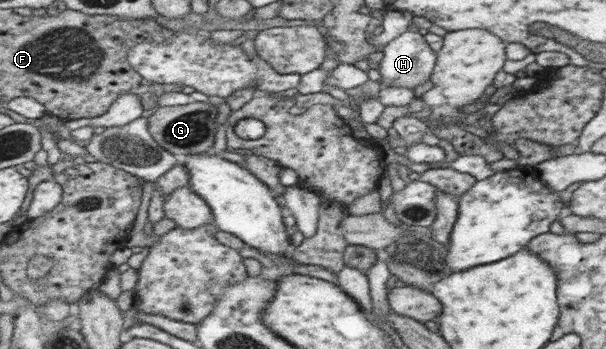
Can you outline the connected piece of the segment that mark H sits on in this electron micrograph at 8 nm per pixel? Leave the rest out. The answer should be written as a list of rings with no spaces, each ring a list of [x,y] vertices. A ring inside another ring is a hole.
[[[403,31],[391,39],[382,50],[383,57],[378,63],[378,73],[383,82],[381,87],[403,87],[413,90],[426,80],[429,80],[431,69],[435,64],[436,54],[433,52],[419,33]]]

